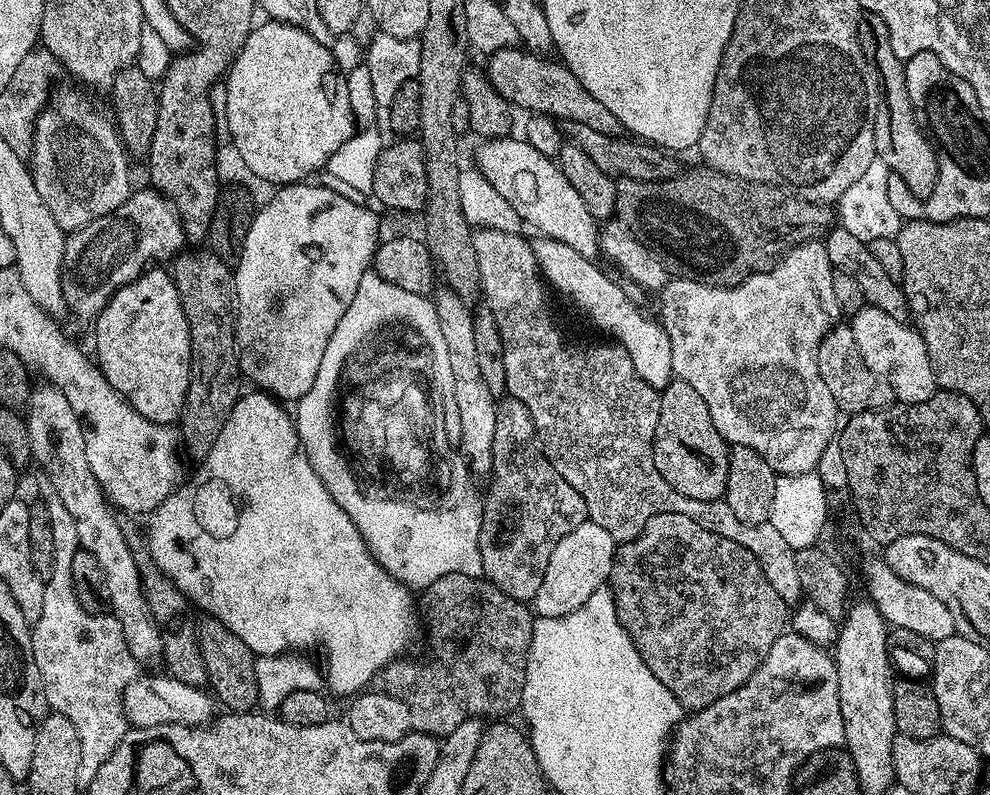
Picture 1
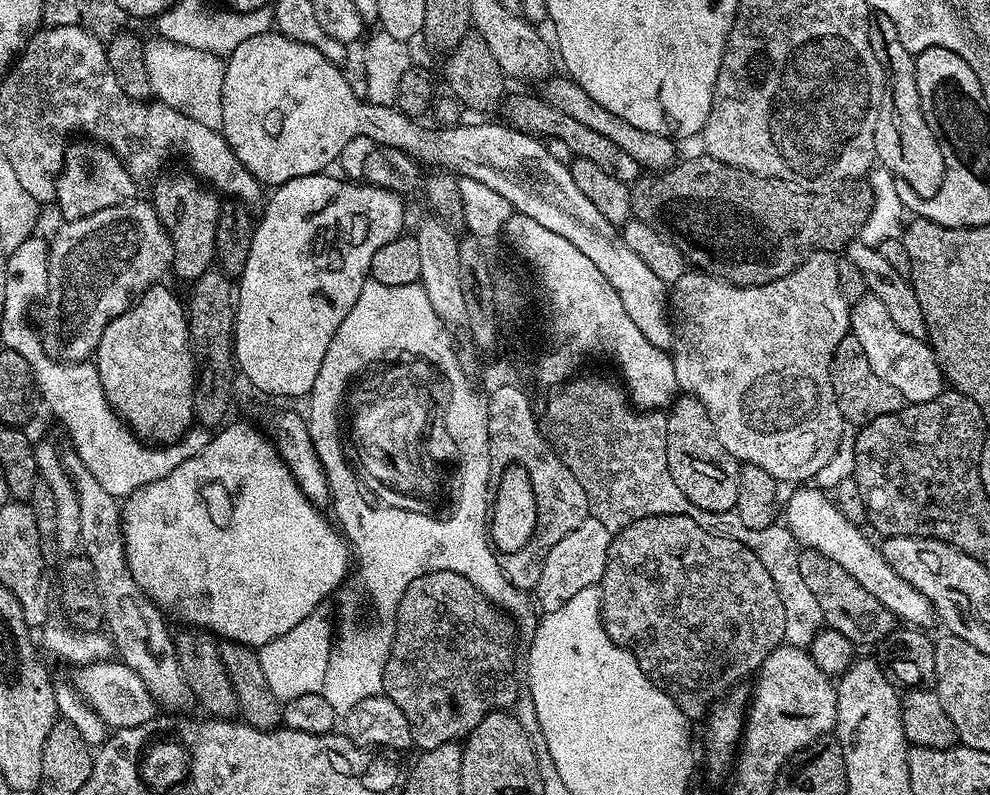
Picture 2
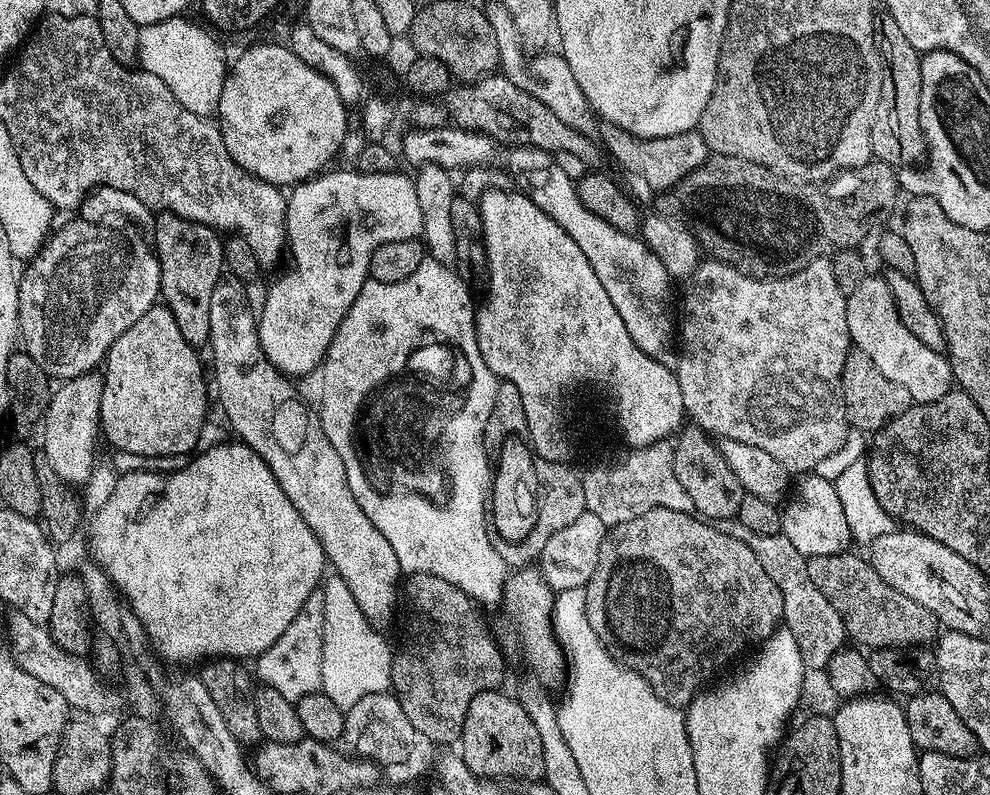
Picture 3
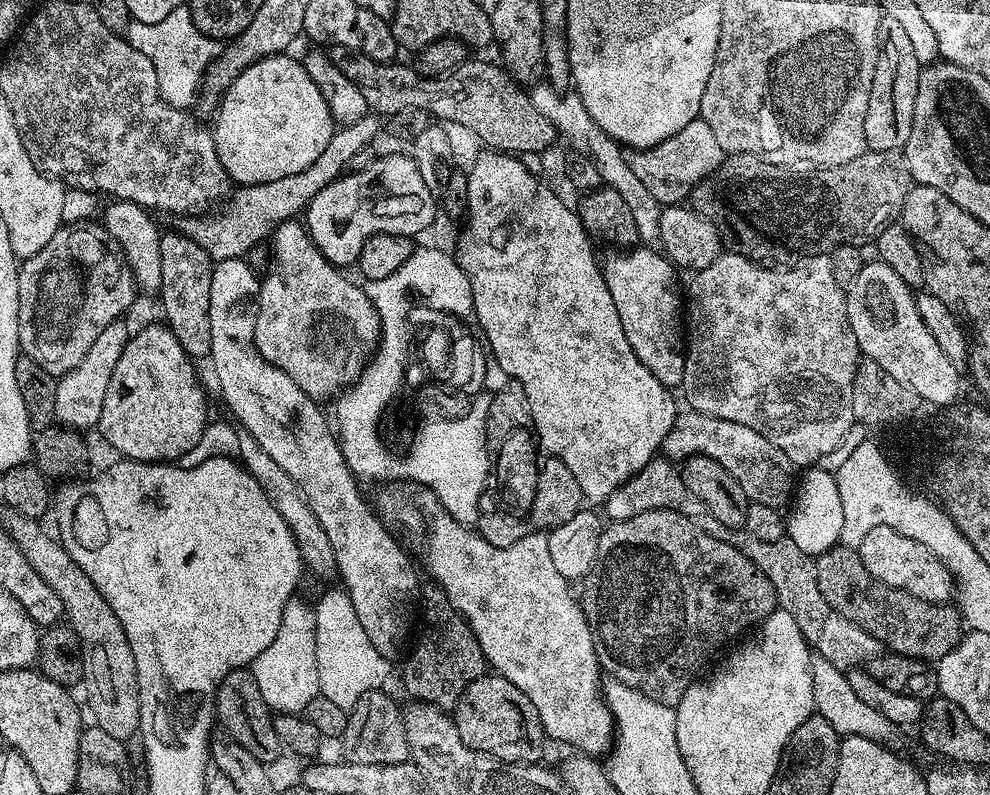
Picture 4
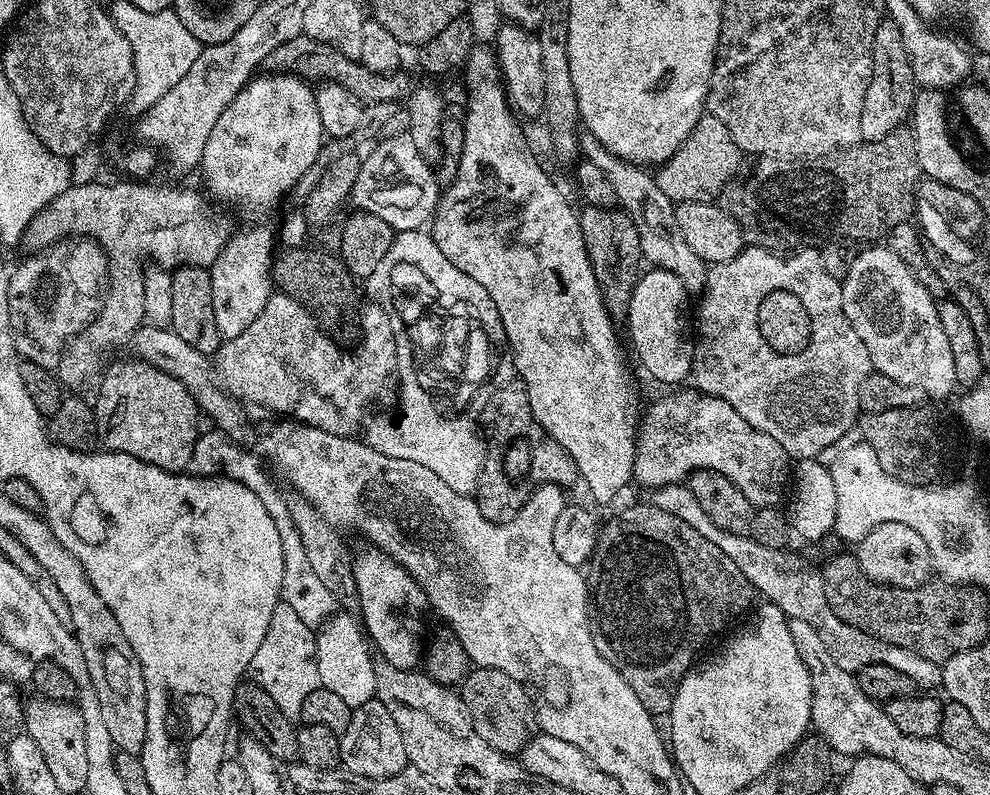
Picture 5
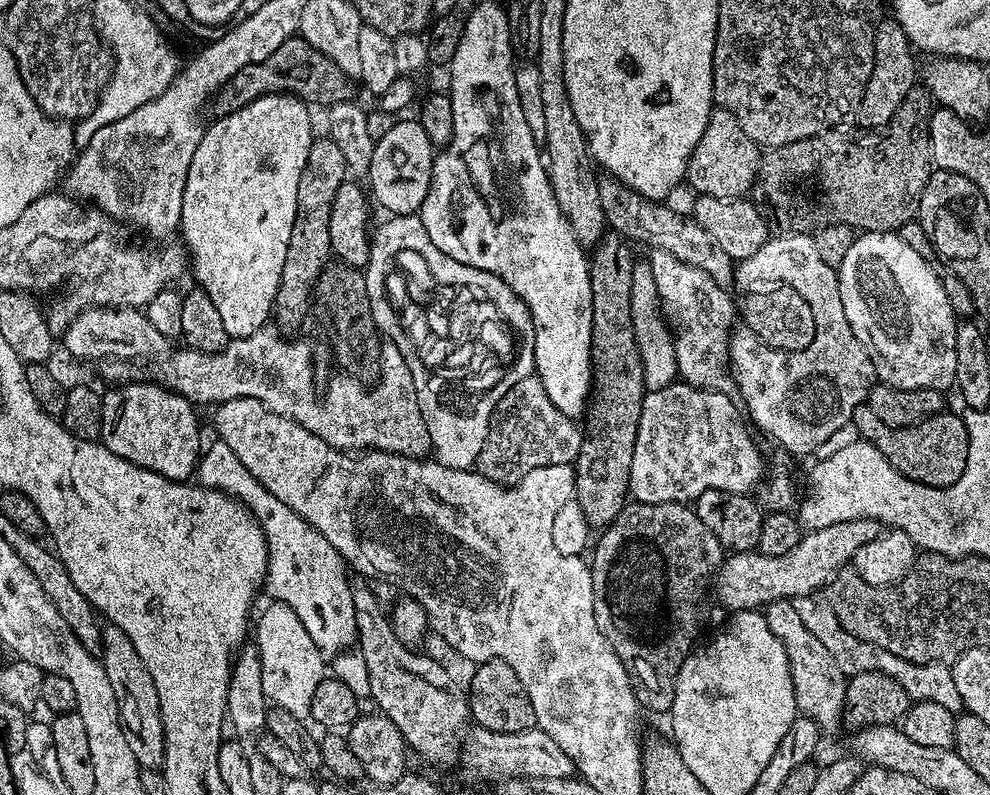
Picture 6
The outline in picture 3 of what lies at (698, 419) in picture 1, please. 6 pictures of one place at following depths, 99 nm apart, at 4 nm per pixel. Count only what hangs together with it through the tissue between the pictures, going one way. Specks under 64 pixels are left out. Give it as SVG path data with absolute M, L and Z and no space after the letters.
M685 427L675 437L674 474L678 482L682 482L682 490L690 494L690 502L694 502L697 513L705 521L715 522L739 517L742 498L746 495L744 487L738 482L734 470L726 466L726 458L721 454L717 441L701 428Z

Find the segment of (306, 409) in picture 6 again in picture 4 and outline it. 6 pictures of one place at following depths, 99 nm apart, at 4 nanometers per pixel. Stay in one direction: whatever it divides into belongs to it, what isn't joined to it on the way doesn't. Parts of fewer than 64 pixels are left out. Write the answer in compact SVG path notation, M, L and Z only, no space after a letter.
M290 219L282 221L275 226L270 236L272 242L272 269L268 272L268 277L260 280L260 294L258 297L258 307L256 309L256 325L254 326L253 345L258 350L258 354L266 362L270 362L277 373L289 376L293 380L295 387L299 391L305 392L311 400L324 402L327 396L335 397L341 390L347 389L349 385L355 381L356 377L364 371L364 365L368 363L376 346L380 342L380 319L378 318L378 310L373 306L371 298L363 287L359 288L352 280L340 276L341 272L335 265L328 263L328 260L316 249L312 243L312 237L308 235L307 227L299 219Z

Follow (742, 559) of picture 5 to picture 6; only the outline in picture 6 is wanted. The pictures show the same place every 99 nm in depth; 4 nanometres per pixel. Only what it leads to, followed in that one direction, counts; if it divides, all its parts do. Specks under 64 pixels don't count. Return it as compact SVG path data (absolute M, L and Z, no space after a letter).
M823 595L798 596L792 600L792 605L794 610L798 610L798 618L802 618L806 630L810 630L810 634L814 634L814 638L818 638L818 642L822 642L826 650L830 650L830 658L838 662L838 670L842 670L845 676L849 677L863 672L886 674L894 678L898 686L902 686L902 690L906 690L909 701L935 702L954 713L959 713L963 709L961 695L958 693L949 665L915 664L906 658L898 658L890 654L890 650L882 650L882 646L874 646L870 642L862 642L854 638L854 634L847 632L842 622L834 618L834 610Z

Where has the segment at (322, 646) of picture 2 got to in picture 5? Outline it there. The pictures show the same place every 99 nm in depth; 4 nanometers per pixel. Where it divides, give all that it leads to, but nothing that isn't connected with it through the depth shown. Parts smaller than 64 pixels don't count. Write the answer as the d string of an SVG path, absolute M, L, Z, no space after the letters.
M286 603L274 606L274 614L270 617L270 628L266 630L266 638L262 638L262 646L254 653L248 672L251 683L266 690L274 698L275 705L282 713L291 718L299 718L302 705L309 694L321 687L318 674L318 658L316 657L317 633Z

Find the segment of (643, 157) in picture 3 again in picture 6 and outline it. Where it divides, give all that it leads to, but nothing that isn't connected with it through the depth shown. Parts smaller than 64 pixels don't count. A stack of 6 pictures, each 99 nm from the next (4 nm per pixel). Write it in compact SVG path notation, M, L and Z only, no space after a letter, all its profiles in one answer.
M713 107L706 122L706 130L702 130L702 138L698 138L698 146L694 146L694 154L690 154L688 159L686 184L693 188L693 193L702 196L719 200L740 198L755 184L761 159L761 145L754 143L740 129L740 123L734 118L734 114L730 114L725 108Z

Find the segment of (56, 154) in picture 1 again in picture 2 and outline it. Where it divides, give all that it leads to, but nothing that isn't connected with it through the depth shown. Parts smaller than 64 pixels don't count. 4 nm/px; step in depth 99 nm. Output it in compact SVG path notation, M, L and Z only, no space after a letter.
M88 138L77 140L80 140L77 144L69 143L67 145L64 153L64 166L60 169L60 174L56 178L56 198L54 204L55 207L60 207L60 212L64 215L63 219L65 221L86 218L90 212L106 210L110 206L124 204L137 195L137 181L127 172L123 162L109 148Z

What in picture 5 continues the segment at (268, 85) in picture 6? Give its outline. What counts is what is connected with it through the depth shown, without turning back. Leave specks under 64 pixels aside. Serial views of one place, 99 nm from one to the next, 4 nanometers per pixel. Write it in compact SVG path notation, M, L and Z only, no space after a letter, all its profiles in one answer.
M303 34L290 38L290 42L282 42L282 46L278 46L278 50L270 50L270 54L266 54L263 67L272 74L299 76L305 82L329 80L350 90L352 97L359 100L361 105L407 101L414 87L414 81L408 76L403 76L403 71L375 72L366 70L366 66L359 60L346 58L346 54L342 54L342 50Z

